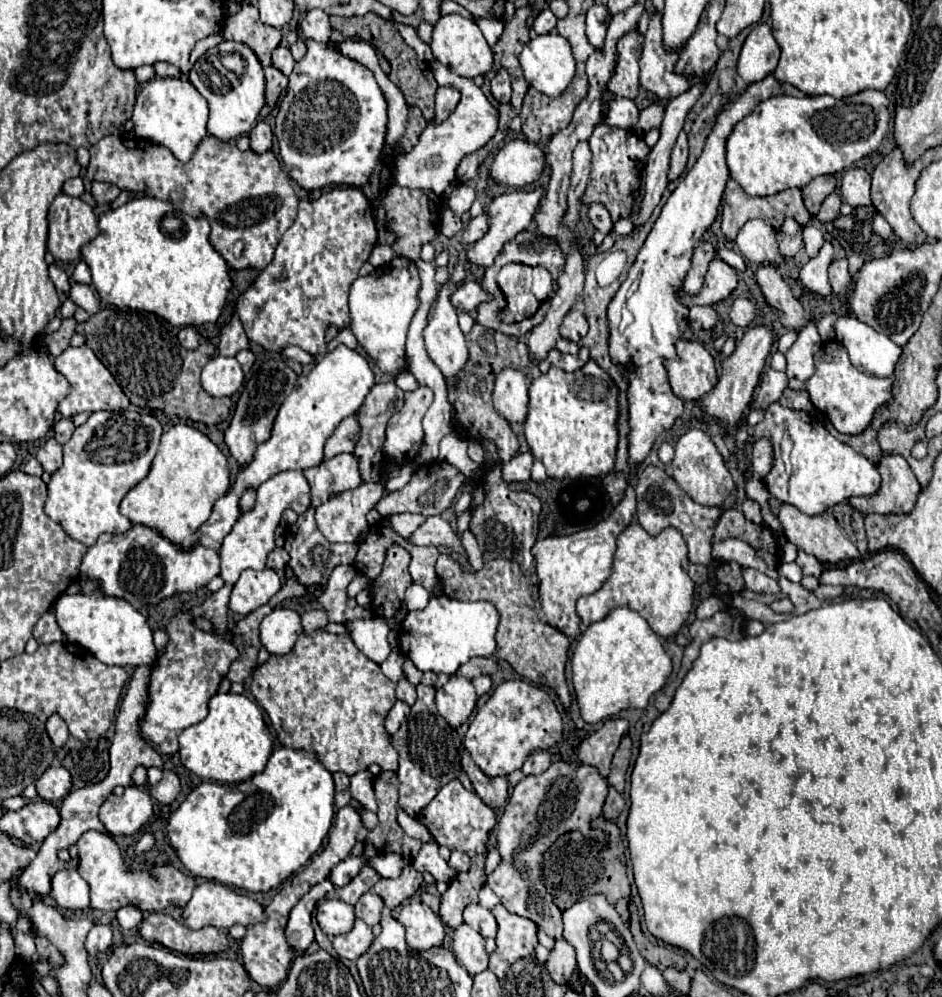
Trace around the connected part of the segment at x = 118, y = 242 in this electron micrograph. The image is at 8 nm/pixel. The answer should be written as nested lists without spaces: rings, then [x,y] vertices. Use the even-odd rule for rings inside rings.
[[[139,196],[129,200],[117,210],[107,210],[99,218],[101,234],[89,240],[81,254],[91,268],[93,286],[101,300],[117,308],[145,310],[165,318],[173,326],[201,326],[215,322],[225,306],[231,290],[229,266],[221,254],[209,244],[209,222],[207,218],[191,218],[179,212],[171,202],[163,202],[151,196]]]

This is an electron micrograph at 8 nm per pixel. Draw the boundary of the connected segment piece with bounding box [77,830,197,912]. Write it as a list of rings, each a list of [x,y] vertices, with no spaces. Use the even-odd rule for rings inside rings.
[[[95,830],[85,832],[79,842],[79,874],[81,878],[89,884],[91,888],[91,908],[99,910],[119,910],[123,906],[137,906],[141,912],[161,912],[169,904],[175,906],[185,906],[189,902],[195,878],[187,876],[185,872],[177,870],[171,864],[165,866],[155,866],[151,874],[133,874],[125,868],[123,854],[119,852],[119,846],[115,844],[115,838],[109,834],[101,834]]]

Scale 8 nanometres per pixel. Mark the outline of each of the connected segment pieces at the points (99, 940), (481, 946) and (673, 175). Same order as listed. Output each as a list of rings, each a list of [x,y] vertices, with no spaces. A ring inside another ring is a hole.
[[[95,924],[89,934],[87,934],[87,942],[85,948],[89,952],[89,956],[97,956],[101,952],[105,952],[111,946],[111,930],[103,924]]]
[[[461,924],[453,932],[453,952],[459,960],[459,964],[471,974],[479,974],[487,968],[489,954],[485,952],[485,938],[477,934],[467,924]]]
[[[681,131],[675,142],[673,154],[671,154],[671,168],[669,168],[669,180],[677,180],[681,172],[685,170],[685,164],[689,155],[688,137],[684,131]]]

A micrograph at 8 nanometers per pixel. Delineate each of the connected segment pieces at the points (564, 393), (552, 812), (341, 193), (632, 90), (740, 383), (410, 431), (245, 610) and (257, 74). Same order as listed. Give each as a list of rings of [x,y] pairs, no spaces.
[[[589,360],[581,370],[567,374],[561,368],[551,366],[547,374],[535,378],[529,386],[529,414],[525,420],[525,438],[531,454],[543,462],[549,478],[589,478],[605,476],[613,472],[617,450],[617,388],[611,376]]]
[[[559,760],[551,762],[543,774],[527,776],[513,788],[505,812],[497,824],[501,864],[487,876],[487,886],[499,896],[501,904],[511,914],[533,920],[555,940],[563,934],[563,922],[561,910],[553,904],[553,898],[549,898],[549,892],[541,882],[541,854],[561,834],[571,830],[589,830],[591,820],[601,816],[605,798],[607,780],[595,766],[573,766]]]
[[[333,188],[321,194],[317,200],[301,200],[299,214],[293,226],[283,234],[277,244],[271,264],[261,270],[259,278],[237,302],[237,314],[245,326],[251,342],[263,346],[269,352],[281,352],[283,346],[299,346],[305,352],[317,356],[327,348],[325,330],[329,324],[345,328],[349,324],[349,286],[359,276],[359,268],[367,262],[373,246],[377,244],[377,228],[373,210],[357,188]]]
[[[633,30],[629,34],[625,34],[619,42],[617,42],[617,50],[619,50],[619,60],[615,66],[615,74],[609,80],[609,94],[615,94],[619,98],[637,98],[639,94],[639,58],[641,58],[641,50],[643,50],[643,36]]]
[[[769,326],[749,328],[745,332],[745,336],[737,342],[735,352],[729,358],[725,358],[717,386],[705,398],[701,398],[703,412],[707,416],[715,416],[723,428],[727,428],[729,424],[737,426],[741,422],[741,418],[745,416],[745,412],[753,400],[753,390],[765,368],[765,360],[773,348],[773,342],[775,342],[775,338],[773,338],[773,332]]]
[[[419,386],[417,390],[405,392],[405,406],[389,420],[383,450],[399,464],[409,464],[411,460],[415,460],[423,444],[421,420],[431,402],[433,390],[427,386]]]
[[[265,568],[265,570],[245,570],[239,580],[235,582],[231,590],[231,600],[229,608],[235,614],[249,614],[255,608],[263,606],[269,602],[271,596],[275,596],[281,590],[281,580],[275,570]]]
[[[221,42],[215,48],[211,48],[209,52],[205,52],[193,66],[191,70],[191,84],[199,90],[199,94],[209,102],[209,124],[207,124],[207,132],[215,138],[221,138],[225,142],[229,140],[237,140],[241,134],[247,134],[255,124],[257,124],[257,116],[265,104],[265,78],[263,78],[263,68],[259,58],[255,56],[255,52],[241,44],[241,42]]]

